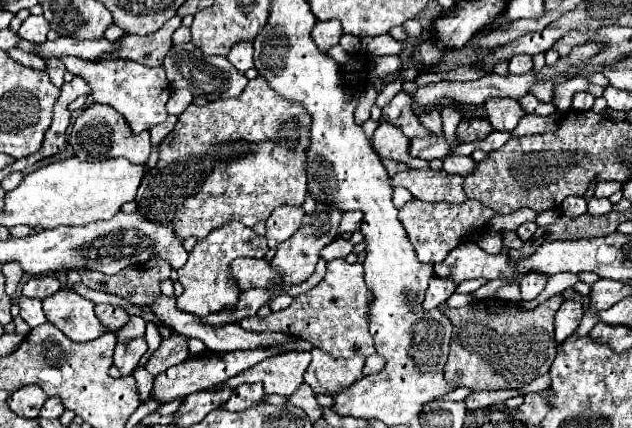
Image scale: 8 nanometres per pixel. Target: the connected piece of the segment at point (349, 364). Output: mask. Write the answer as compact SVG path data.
M322 349L312 351L312 363L304 373L304 381L312 387L314 393L340 393L348 389L356 379L362 379L362 367L366 357L332 357Z

